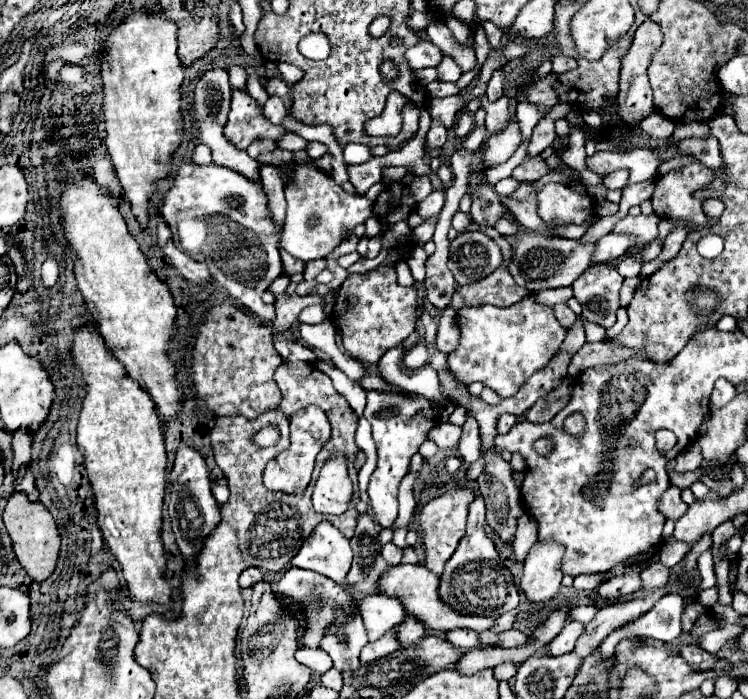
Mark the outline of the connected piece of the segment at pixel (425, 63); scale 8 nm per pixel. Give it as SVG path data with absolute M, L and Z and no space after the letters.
M420 40L416 46L406 50L404 58L412 68L428 68L428 66L438 66L440 64L442 52L430 40Z

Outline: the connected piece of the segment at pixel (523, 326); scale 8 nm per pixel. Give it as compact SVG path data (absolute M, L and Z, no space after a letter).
M524 296L524 300L508 306L476 306L462 308L458 312L460 344L448 356L448 366L454 376L464 384L484 382L484 386L498 392L502 398L514 396L522 384L540 368L544 368L564 342L564 328L556 320L552 308L536 302L536 296Z

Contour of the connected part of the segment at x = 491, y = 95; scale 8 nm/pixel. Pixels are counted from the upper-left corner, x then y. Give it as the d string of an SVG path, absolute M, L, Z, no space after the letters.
M496 68L494 70L494 74L492 74L492 78L490 78L490 82L488 82L488 100L490 102L496 102L502 94L504 94L504 70L502 68Z

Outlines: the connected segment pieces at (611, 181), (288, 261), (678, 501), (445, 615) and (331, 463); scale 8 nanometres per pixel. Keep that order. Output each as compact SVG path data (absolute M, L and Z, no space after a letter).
M618 170L614 174L604 176L604 186L606 188L624 188L628 180L628 170Z
M282 252L282 262L284 262L284 274L291 276L295 273L302 273L306 263L296 260L293 256L288 256L288 252Z
M670 486L660 498L660 512L666 518L680 520L680 516L684 516L686 508L688 508L688 504L680 498L680 488L676 488L676 486Z
M422 564L390 566L388 572L384 572L384 580L380 580L380 592L378 594L396 598L404 606L406 616L414 616L418 622L422 622L426 628L432 628L432 630L448 632L448 630L456 630L456 628L470 628L470 630L482 632L494 624L494 618L462 616L462 614L454 612L450 606L446 606L438 596L438 576L434 572L428 572L428 568L424 568Z
M332 456L316 480L312 492L314 510L320 514L342 514L352 498L352 482L348 470L342 468L342 458Z

